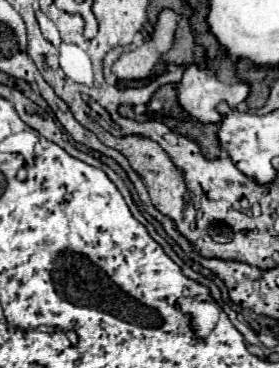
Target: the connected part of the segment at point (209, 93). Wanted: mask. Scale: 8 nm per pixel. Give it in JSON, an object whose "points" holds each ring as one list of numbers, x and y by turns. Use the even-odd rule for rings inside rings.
{"points":[[190,65,184,71,184,77,178,85,178,103,188,115,198,119,200,123,220,121,220,113,216,111,216,105,220,101,226,101,234,109,246,97,248,97,246,83,226,85,218,81,212,71,198,69,196,65]]}

